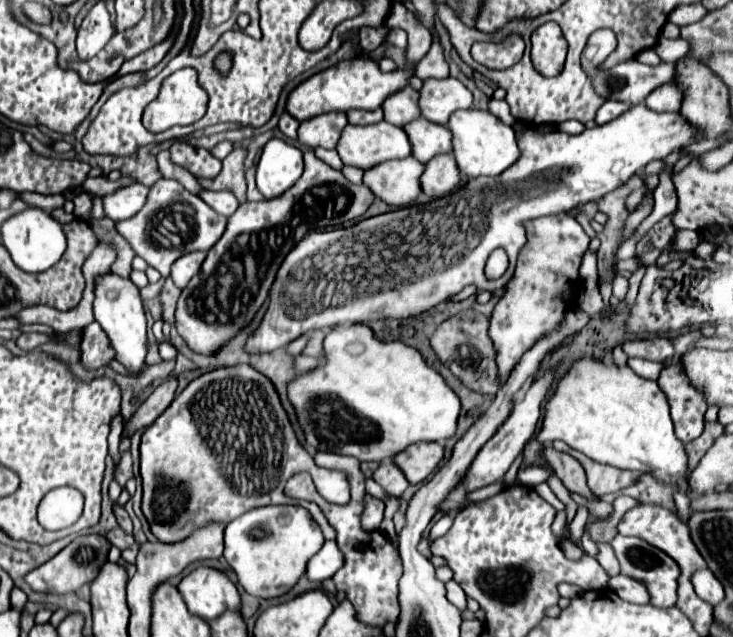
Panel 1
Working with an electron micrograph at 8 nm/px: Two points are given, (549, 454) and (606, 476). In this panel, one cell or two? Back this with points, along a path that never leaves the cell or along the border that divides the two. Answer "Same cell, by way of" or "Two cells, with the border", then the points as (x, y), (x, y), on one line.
Two cells, with the border (552, 444), (555, 450), (569, 453), (580, 462), (580, 465), (582, 465), (586, 472), (588, 487), (592, 495), (595, 495), (597, 498)

